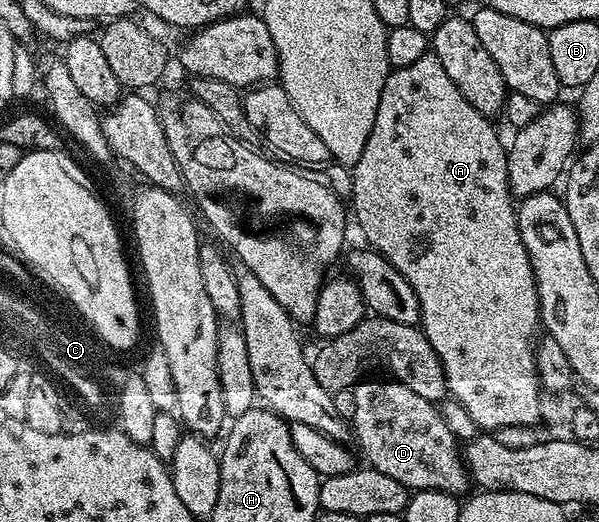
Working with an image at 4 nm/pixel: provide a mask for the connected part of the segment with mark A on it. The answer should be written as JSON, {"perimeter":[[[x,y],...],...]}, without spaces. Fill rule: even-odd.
{"perimeter":[[[427,52],[424,56],[420,56],[420,60],[413,61],[407,66],[400,66],[391,69],[388,80],[384,84],[384,92],[380,92],[380,108],[376,108],[376,120],[372,124],[372,132],[368,132],[368,144],[364,144],[364,152],[360,152],[360,160],[352,168],[354,183],[352,184],[352,192],[350,198],[354,202],[354,210],[352,206],[352,218],[358,221],[358,226],[362,229],[362,234],[367,238],[370,249],[379,252],[390,262],[396,272],[404,276],[408,284],[412,286],[412,290],[416,292],[416,299],[419,301],[421,316],[420,329],[426,334],[426,338],[432,348],[435,349],[436,356],[439,357],[440,364],[443,365],[444,376],[446,377],[446,389],[449,395],[455,398],[460,405],[466,409],[466,414],[472,421],[478,425],[477,429],[482,432],[502,432],[498,430],[506,430],[509,426],[534,426],[538,422],[538,417],[542,414],[542,396],[544,390],[540,385],[538,378],[538,361],[534,358],[534,348],[536,339],[540,334],[540,315],[538,312],[538,293],[536,292],[536,280],[532,272],[532,264],[528,260],[528,252],[524,248],[524,240],[520,240],[520,228],[518,227],[518,211],[516,209],[515,199],[510,193],[510,173],[508,172],[508,164],[506,163],[507,147],[504,142],[498,139],[498,130],[493,126],[491,119],[485,114],[476,112],[476,108],[472,108],[472,104],[468,104],[468,100],[464,100],[464,96],[460,92],[460,88],[456,88],[456,84],[452,84],[452,80],[448,77],[448,72],[444,72],[444,64],[440,64],[440,60],[432,52]]]}

